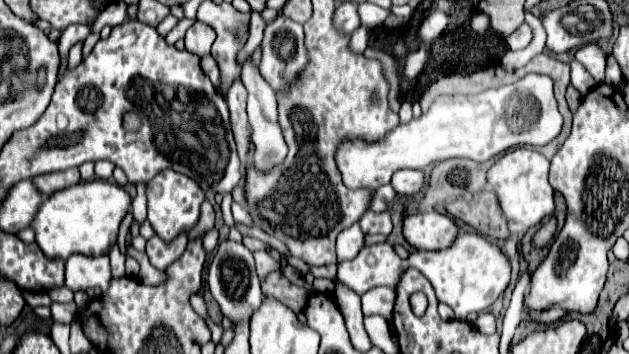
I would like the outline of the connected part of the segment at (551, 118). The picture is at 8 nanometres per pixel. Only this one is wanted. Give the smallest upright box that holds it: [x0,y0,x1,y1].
[336,74,562,188]

